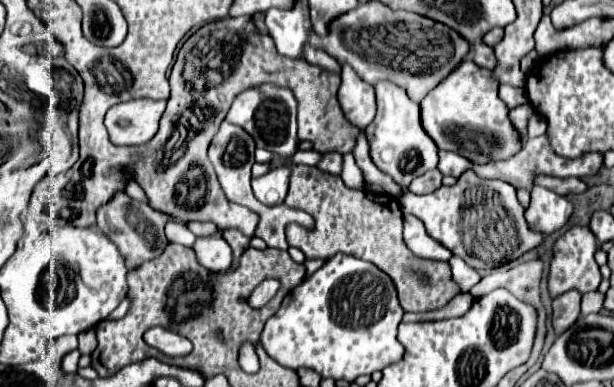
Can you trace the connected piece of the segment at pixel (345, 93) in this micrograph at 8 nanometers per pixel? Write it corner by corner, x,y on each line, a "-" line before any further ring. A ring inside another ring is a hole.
341,65
341,87
339,87
339,105
345,113
345,119
359,127
365,129
371,125
377,105
375,105
375,91
371,85
361,81
349,65

